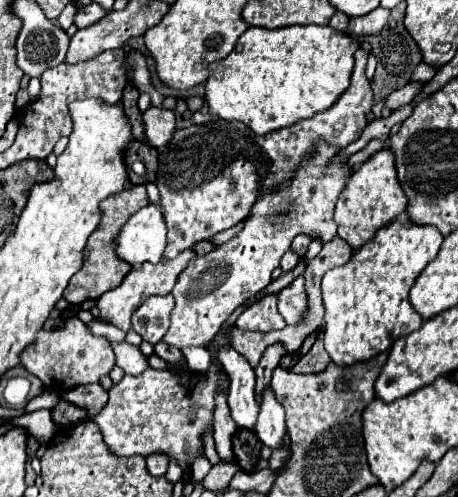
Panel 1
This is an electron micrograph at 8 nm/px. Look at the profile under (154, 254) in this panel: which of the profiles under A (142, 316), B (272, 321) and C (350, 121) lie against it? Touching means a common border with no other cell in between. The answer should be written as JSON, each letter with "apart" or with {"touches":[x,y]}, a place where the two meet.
{"A":"apart","B":"apart","C":{"touches":[165,227]}}

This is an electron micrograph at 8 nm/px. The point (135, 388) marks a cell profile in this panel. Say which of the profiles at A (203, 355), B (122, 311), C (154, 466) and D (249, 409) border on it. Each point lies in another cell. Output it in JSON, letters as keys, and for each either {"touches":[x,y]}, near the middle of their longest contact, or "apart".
{"A":{"touches":[205,370]},"B":"apart","C":{"touches":[161,453]},"D":{"touches":[225,373]}}

